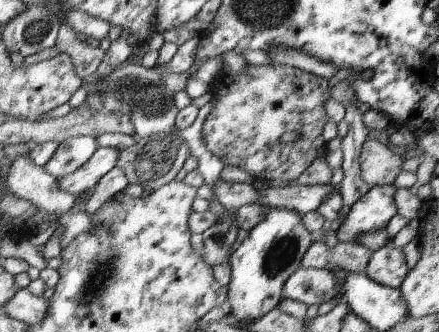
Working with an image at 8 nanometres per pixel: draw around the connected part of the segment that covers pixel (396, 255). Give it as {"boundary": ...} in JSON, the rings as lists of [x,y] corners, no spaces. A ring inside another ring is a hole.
{"boundary":[[[386,245],[378,251],[372,251],[364,275],[376,281],[378,285],[384,285],[388,289],[398,289],[408,275],[402,249]]]}

